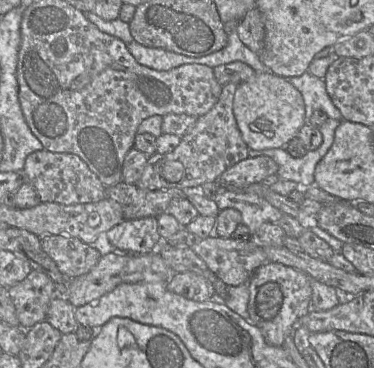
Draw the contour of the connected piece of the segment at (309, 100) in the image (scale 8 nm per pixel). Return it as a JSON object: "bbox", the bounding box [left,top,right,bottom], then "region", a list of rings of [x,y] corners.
{"bbox":[287,71,343,123],"region":[[[308,71],[300,76],[287,79],[302,95],[306,123],[310,122],[311,115],[316,110],[324,112],[329,118],[339,122],[343,121],[341,112],[333,104],[326,91],[324,79],[317,78]]]}

